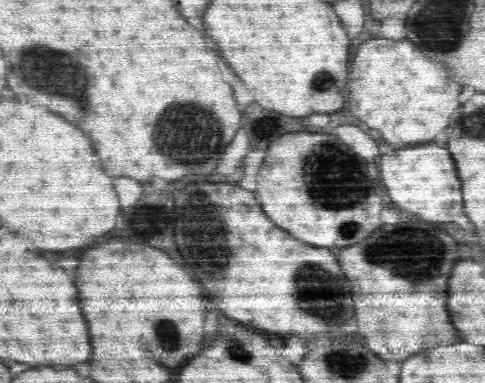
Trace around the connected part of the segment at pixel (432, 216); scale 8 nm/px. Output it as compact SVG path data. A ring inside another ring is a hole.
M438 144L404 148L392 156L382 156L380 176L385 192L396 210L400 208L428 222L452 222L462 214L462 194L460 184L454 176L454 162L450 160L446 148Z

